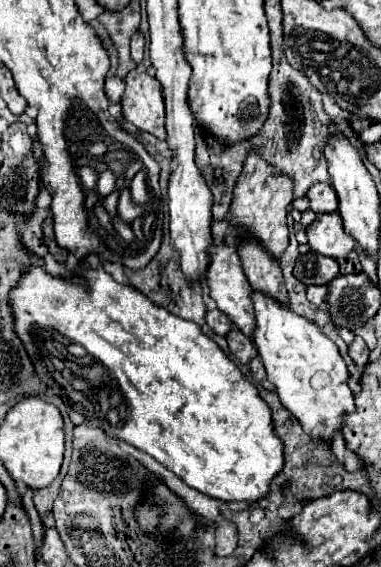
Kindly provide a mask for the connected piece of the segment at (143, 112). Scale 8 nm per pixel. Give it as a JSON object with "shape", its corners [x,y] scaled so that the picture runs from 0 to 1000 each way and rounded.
{"shape":[[[344,123],[328,134],[318,190],[339,219],[433,247],[433,187],[423,155],[402,134],[375,123]]]}

